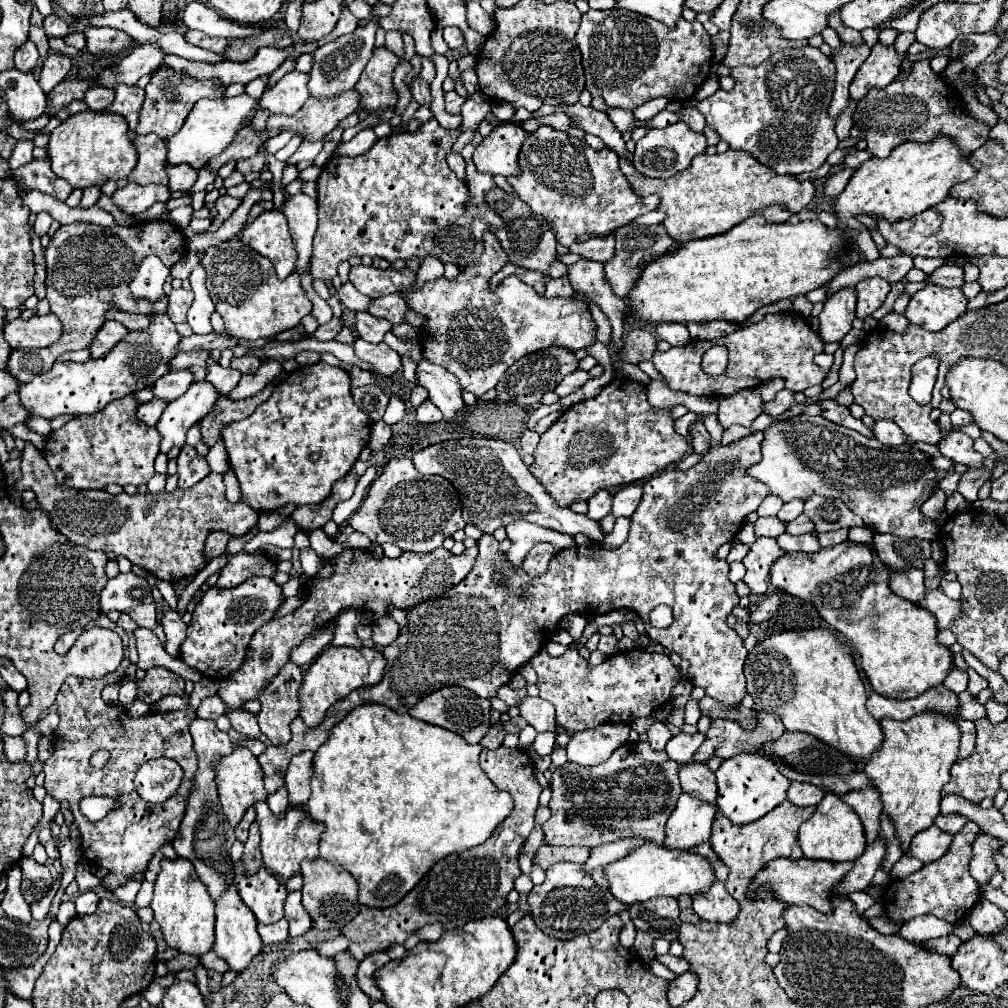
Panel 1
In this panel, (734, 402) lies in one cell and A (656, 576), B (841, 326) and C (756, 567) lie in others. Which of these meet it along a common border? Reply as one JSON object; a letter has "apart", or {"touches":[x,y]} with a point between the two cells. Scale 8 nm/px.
{"A":{"touches":[719,422]},"B":"apart","C":"apart"}

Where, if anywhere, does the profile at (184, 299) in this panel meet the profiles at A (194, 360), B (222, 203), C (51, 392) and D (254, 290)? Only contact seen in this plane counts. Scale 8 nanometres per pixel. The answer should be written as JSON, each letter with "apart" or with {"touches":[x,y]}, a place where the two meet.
{"A":"apart","B":"apart","C":{"touches":[170,318]},"D":"apart"}

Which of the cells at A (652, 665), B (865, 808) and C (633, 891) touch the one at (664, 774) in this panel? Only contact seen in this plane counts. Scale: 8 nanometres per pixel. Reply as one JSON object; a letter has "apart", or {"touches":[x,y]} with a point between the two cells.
{"A":"apart","B":"apart","C":{"touches":[655,841]}}

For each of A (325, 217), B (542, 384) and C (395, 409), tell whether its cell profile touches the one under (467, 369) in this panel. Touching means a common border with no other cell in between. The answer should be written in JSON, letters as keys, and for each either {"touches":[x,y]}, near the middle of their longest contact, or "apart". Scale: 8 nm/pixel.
{"A":{"touches":[483,250]},"B":{"touches":[530,353]},"C":"apart"}

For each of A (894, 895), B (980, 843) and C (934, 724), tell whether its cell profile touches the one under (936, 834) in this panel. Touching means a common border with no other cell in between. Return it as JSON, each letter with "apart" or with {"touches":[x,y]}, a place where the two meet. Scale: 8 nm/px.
{"A":{"touches":[943,854]},"B":"apart","C":{"touches":[916,833]}}

